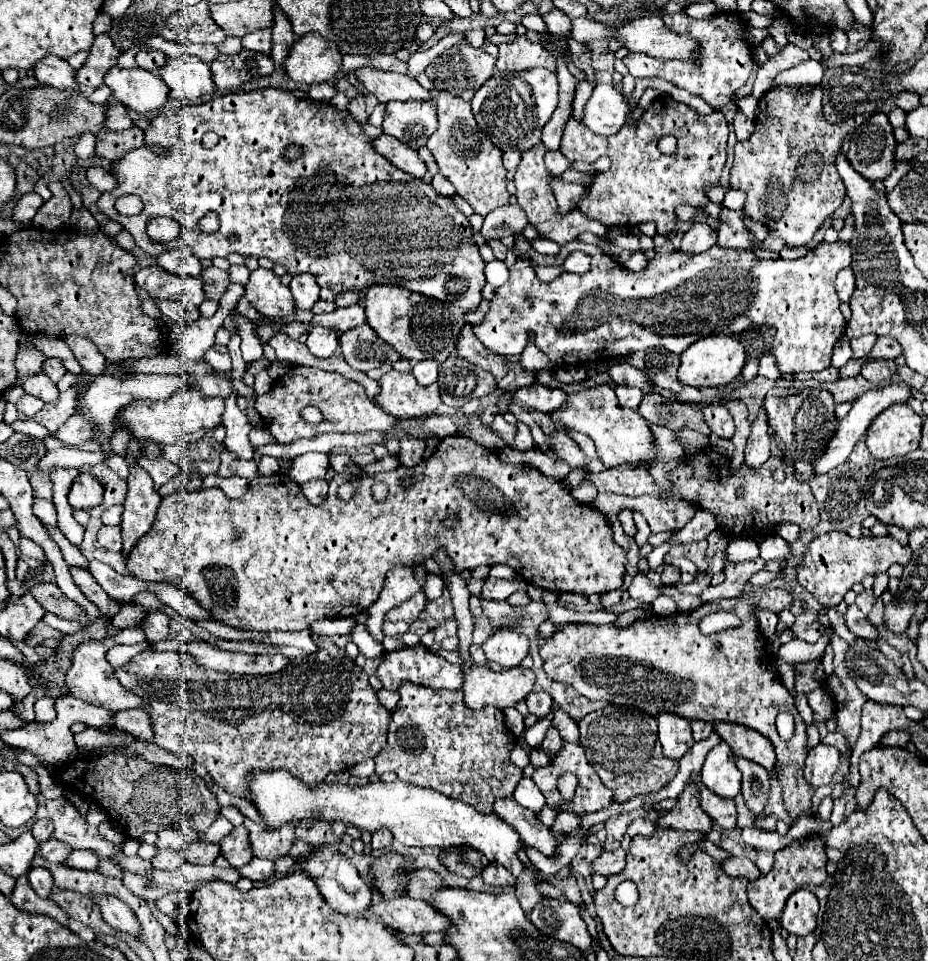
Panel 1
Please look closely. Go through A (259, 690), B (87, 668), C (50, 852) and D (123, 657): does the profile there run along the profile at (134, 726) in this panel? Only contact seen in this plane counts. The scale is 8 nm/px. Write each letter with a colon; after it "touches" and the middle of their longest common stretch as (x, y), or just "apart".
A: touches (149, 723)
B: touches (129, 708)
C: apart
D: apart

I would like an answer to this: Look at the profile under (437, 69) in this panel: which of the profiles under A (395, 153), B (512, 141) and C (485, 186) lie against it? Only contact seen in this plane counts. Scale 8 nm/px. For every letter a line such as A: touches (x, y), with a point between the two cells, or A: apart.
A: apart
B: touches (482, 85)
C: touches (454, 95)

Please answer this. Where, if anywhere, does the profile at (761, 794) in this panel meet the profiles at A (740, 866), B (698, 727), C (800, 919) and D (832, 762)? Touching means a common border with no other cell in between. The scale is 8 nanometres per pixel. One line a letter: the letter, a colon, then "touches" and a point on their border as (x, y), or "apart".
A: apart
B: apart
C: apart
D: apart

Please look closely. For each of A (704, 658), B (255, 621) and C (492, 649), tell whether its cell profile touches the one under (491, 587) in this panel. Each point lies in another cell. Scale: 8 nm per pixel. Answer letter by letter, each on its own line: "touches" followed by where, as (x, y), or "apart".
A: apart
B: touches (524, 578)
C: apart

